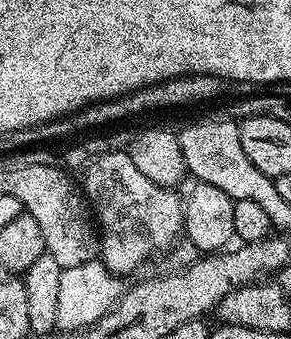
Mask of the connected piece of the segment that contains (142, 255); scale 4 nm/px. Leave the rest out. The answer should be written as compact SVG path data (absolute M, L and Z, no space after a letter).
M125 149L107 150L85 167L85 199L100 231L100 261L115 276L138 270L157 250L166 250L183 233L183 195L177 189L152 184L132 164Z

